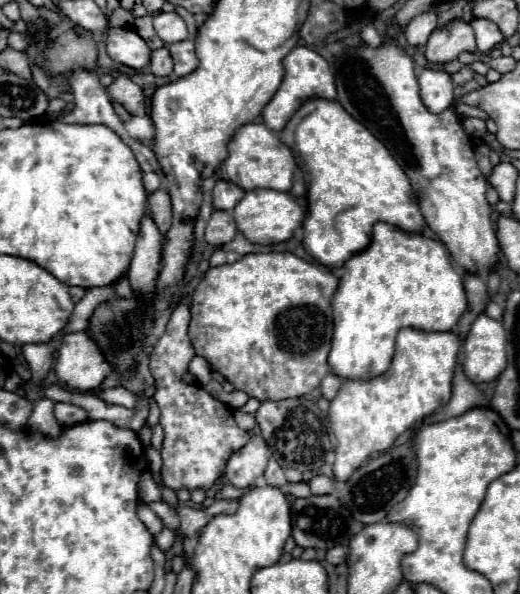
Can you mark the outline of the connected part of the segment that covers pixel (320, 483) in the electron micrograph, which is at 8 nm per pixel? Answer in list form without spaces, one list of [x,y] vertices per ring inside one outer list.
[[[315,476],[309,486],[311,486],[311,494],[323,496],[323,494],[331,494],[335,484],[333,484],[333,480],[329,480],[327,476]]]

